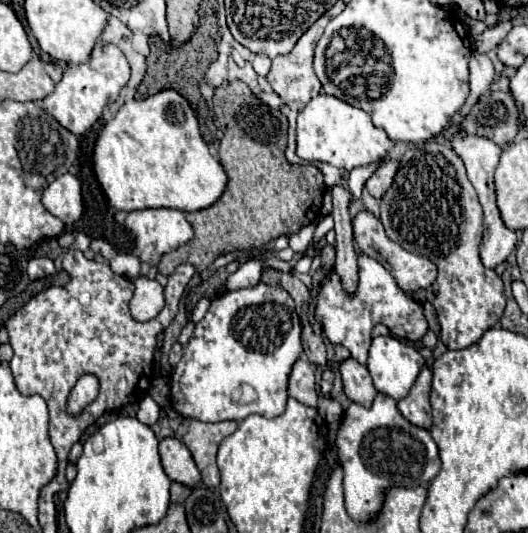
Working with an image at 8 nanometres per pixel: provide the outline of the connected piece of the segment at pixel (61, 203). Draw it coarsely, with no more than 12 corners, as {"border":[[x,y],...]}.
{"border":[[63,174],[43,192],[43,206],[63,224],[83,214],[81,184]]}

